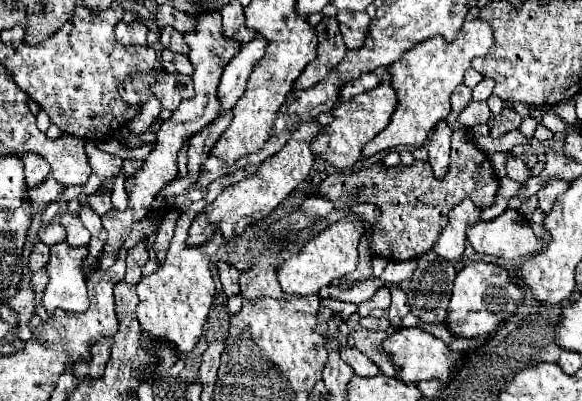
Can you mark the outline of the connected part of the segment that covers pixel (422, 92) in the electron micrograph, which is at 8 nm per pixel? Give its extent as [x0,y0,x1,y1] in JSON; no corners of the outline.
[363,19,491,159]

